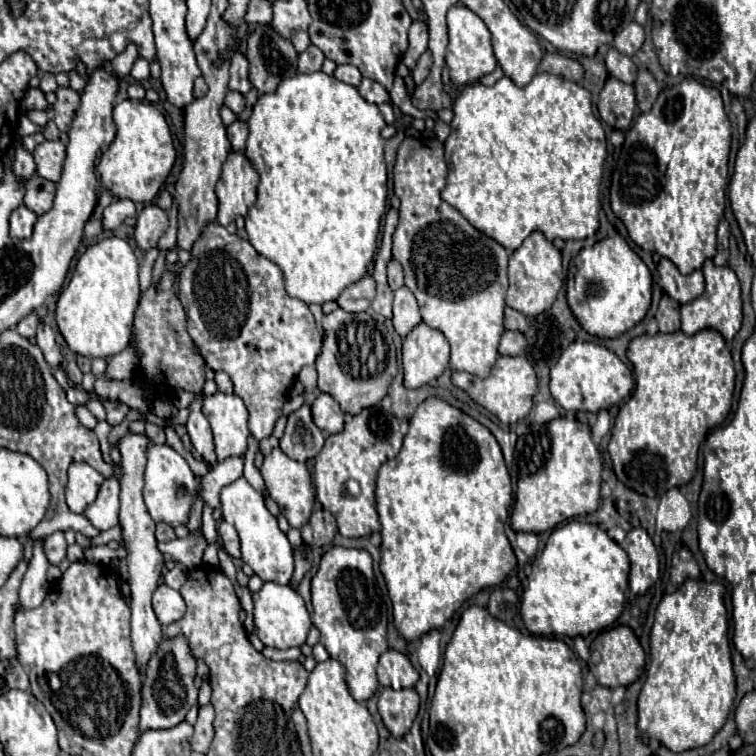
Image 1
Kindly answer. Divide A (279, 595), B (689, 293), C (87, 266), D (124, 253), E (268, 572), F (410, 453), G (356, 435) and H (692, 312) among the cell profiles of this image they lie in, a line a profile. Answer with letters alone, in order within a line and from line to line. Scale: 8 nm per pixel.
A
B
C D
E
F
G
H

